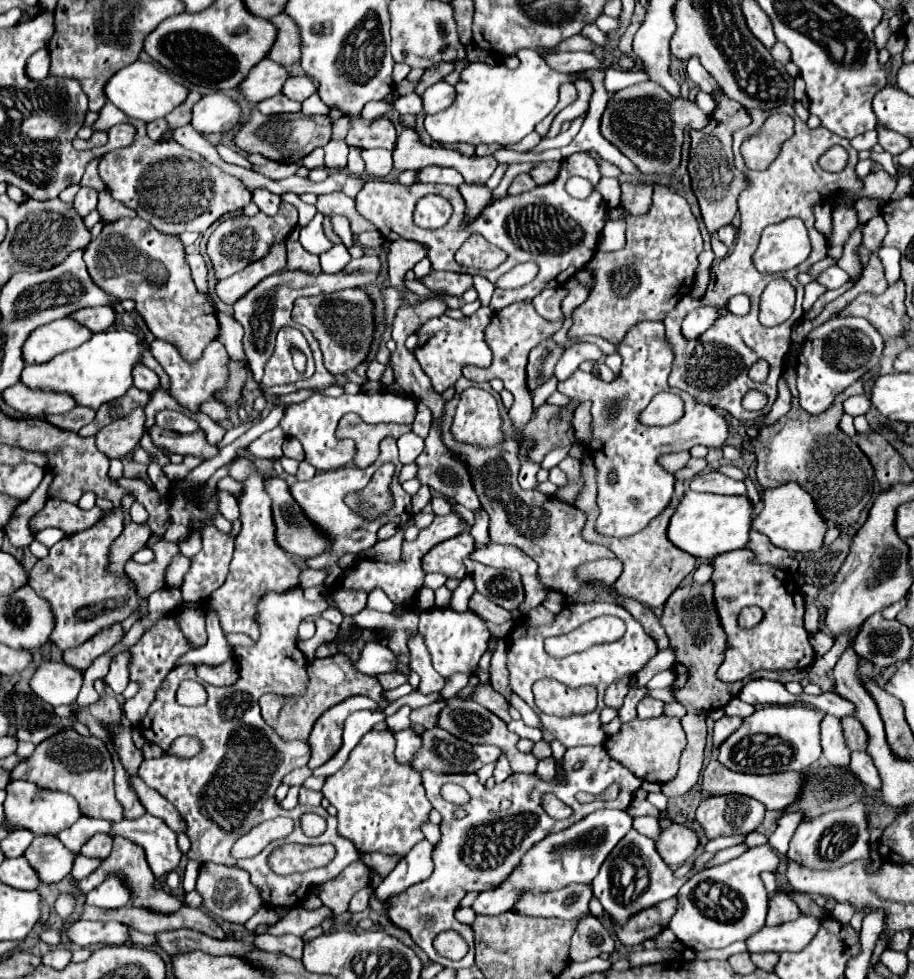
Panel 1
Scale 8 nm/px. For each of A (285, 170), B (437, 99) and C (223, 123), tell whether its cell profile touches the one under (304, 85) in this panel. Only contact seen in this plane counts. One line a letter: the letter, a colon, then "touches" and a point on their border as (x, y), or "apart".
A: apart
B: apart
C: apart

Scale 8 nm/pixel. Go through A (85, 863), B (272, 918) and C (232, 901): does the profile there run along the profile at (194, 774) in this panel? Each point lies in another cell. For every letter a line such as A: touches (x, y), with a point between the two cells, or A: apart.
A: apart
B: touches (269, 906)
C: touches (242, 869)

